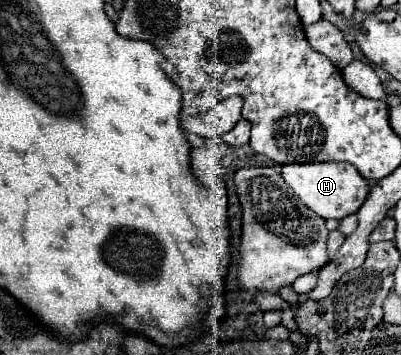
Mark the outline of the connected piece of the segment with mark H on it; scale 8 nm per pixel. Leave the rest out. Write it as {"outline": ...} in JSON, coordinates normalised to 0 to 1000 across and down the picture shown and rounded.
{"outline":[[[761,459],[761,465],[701,465],[701,493],[716,521],[746,549],[746,561],[805,617],[855,617],[890,600],[915,561],[915,504],[875,470],[875,459]]]}

